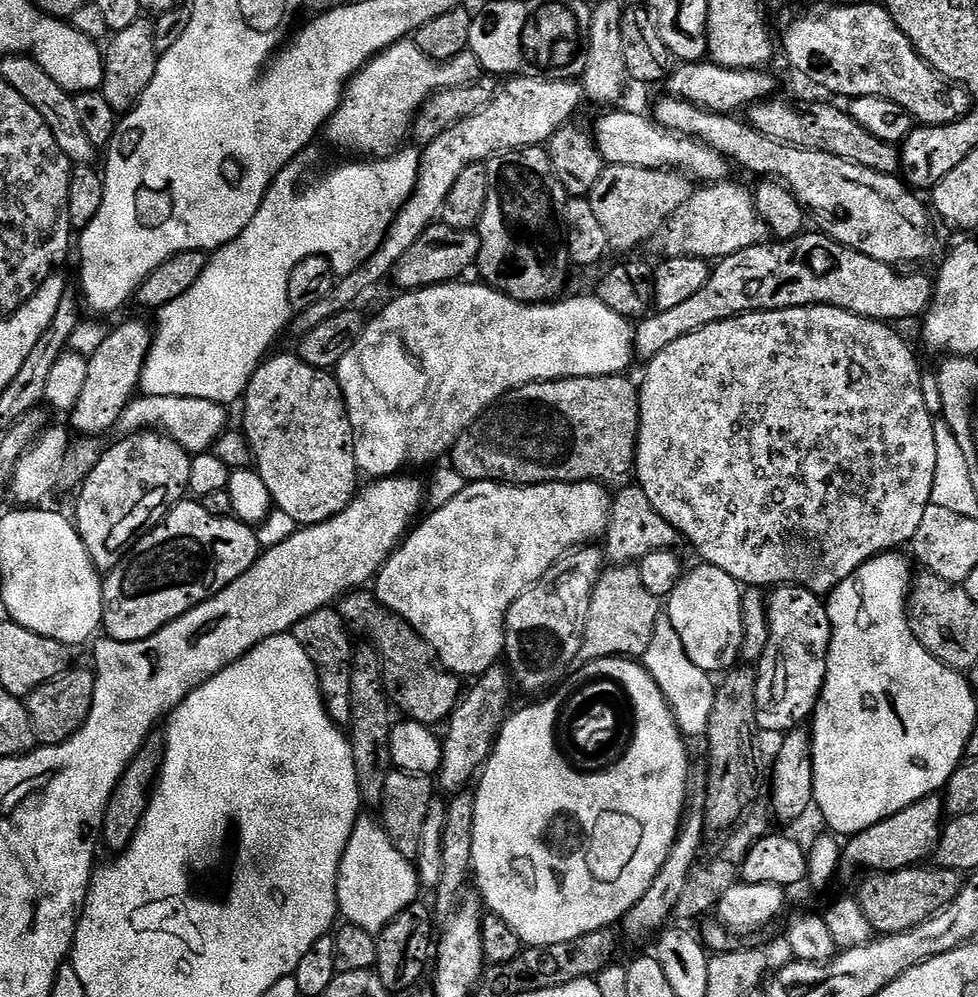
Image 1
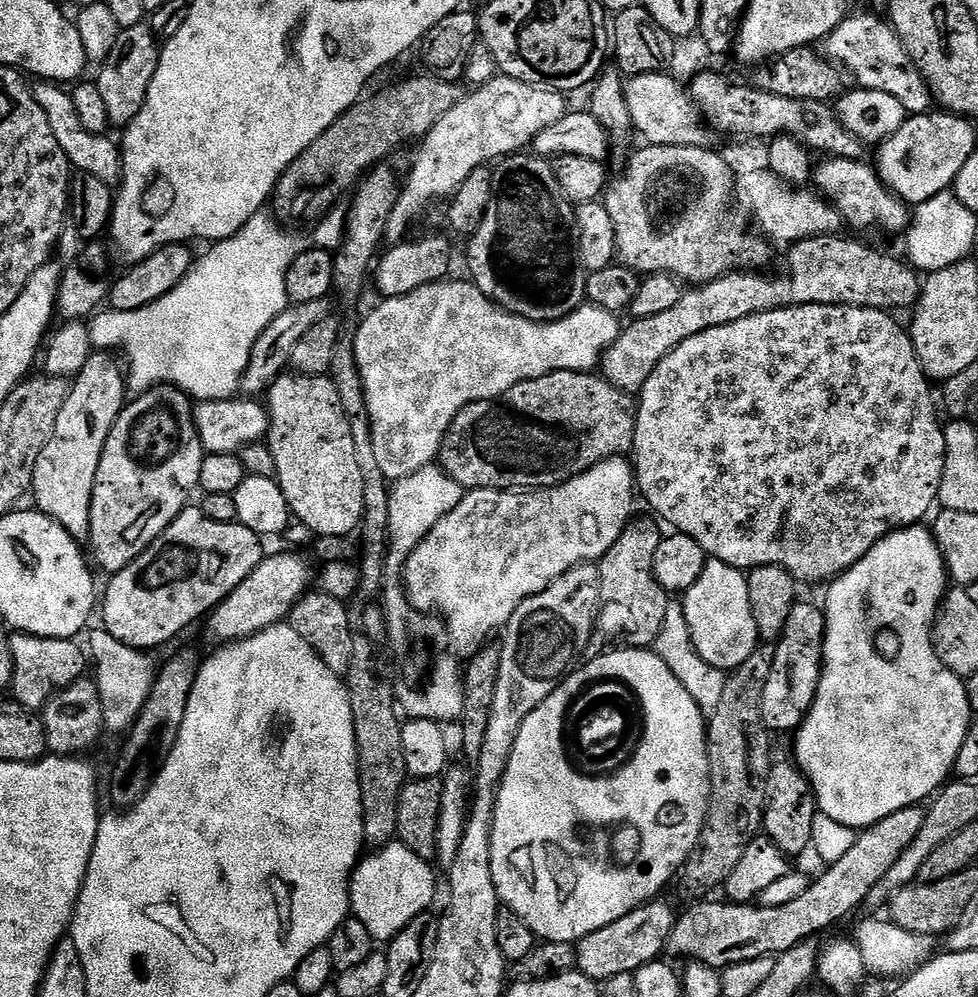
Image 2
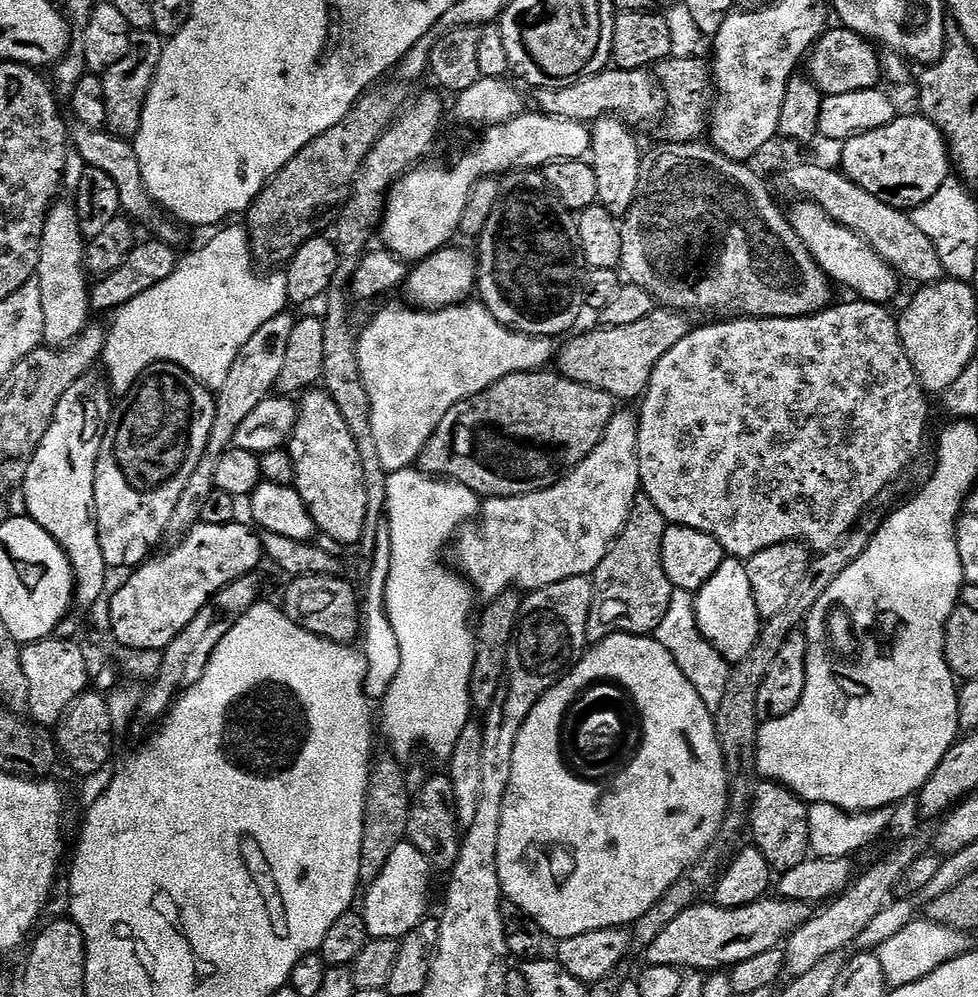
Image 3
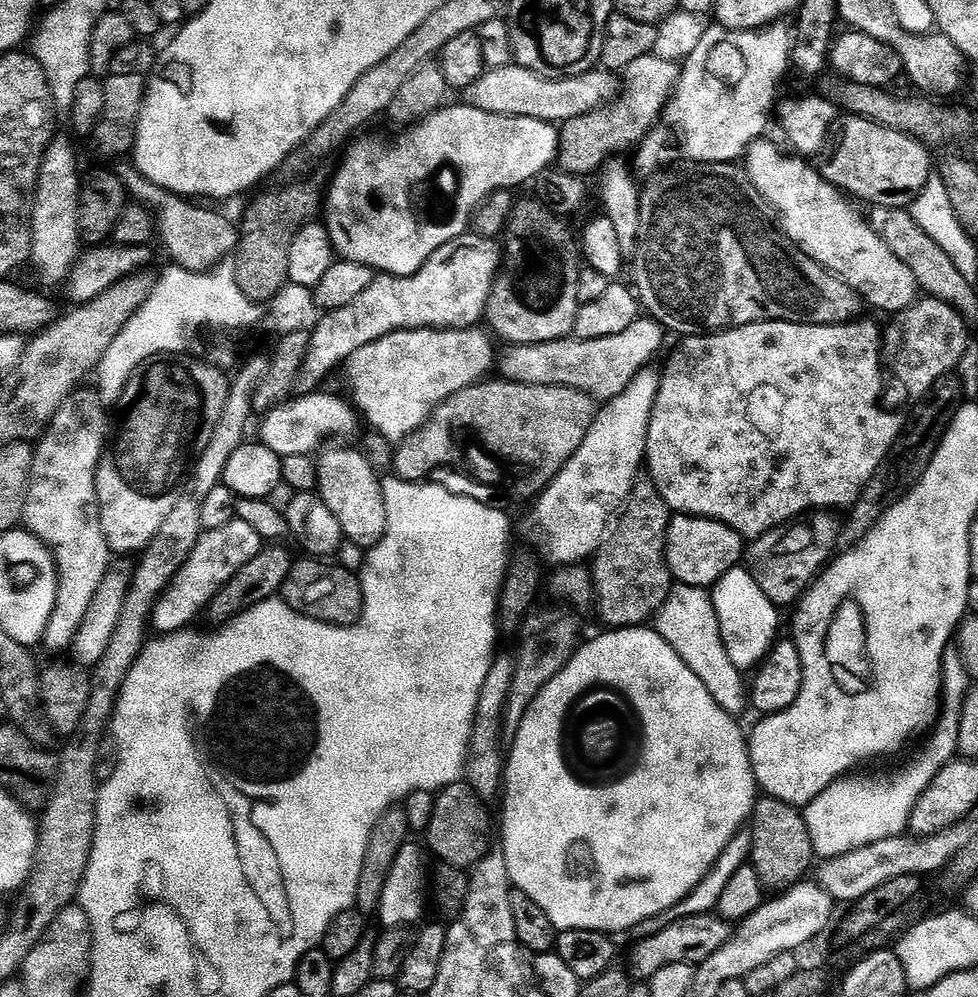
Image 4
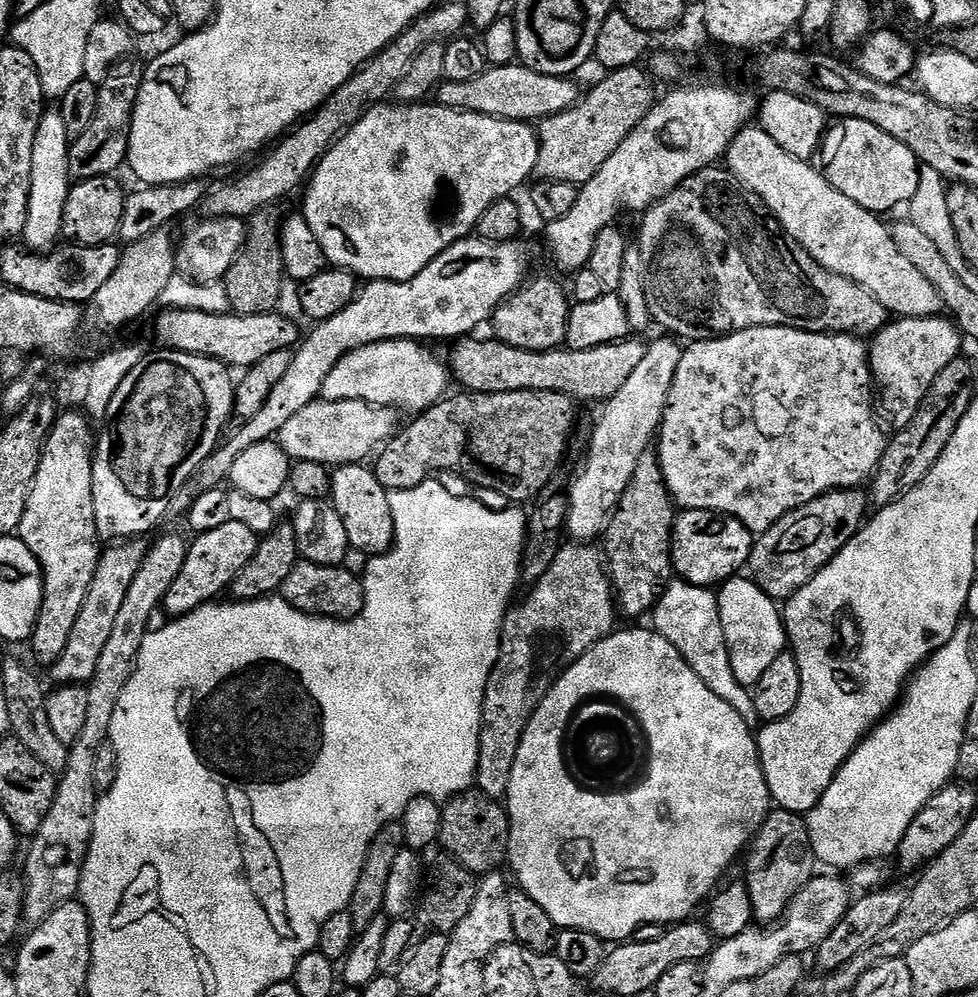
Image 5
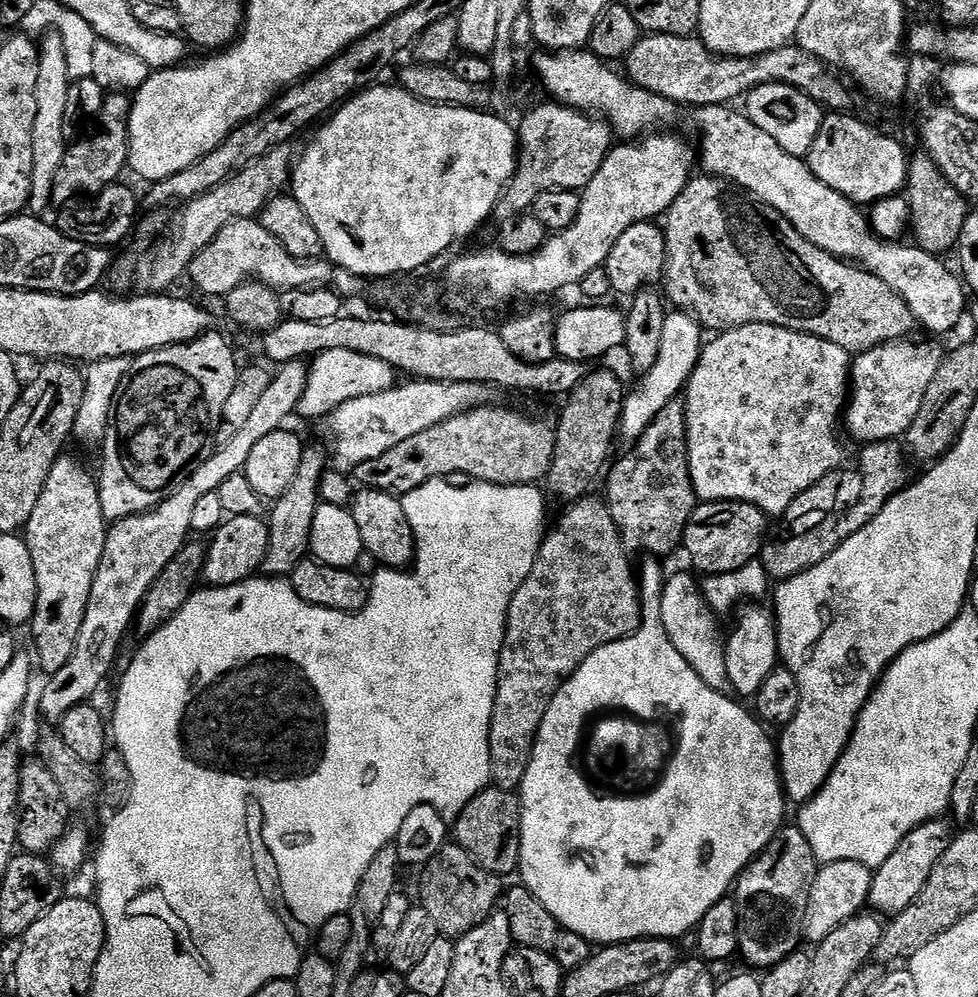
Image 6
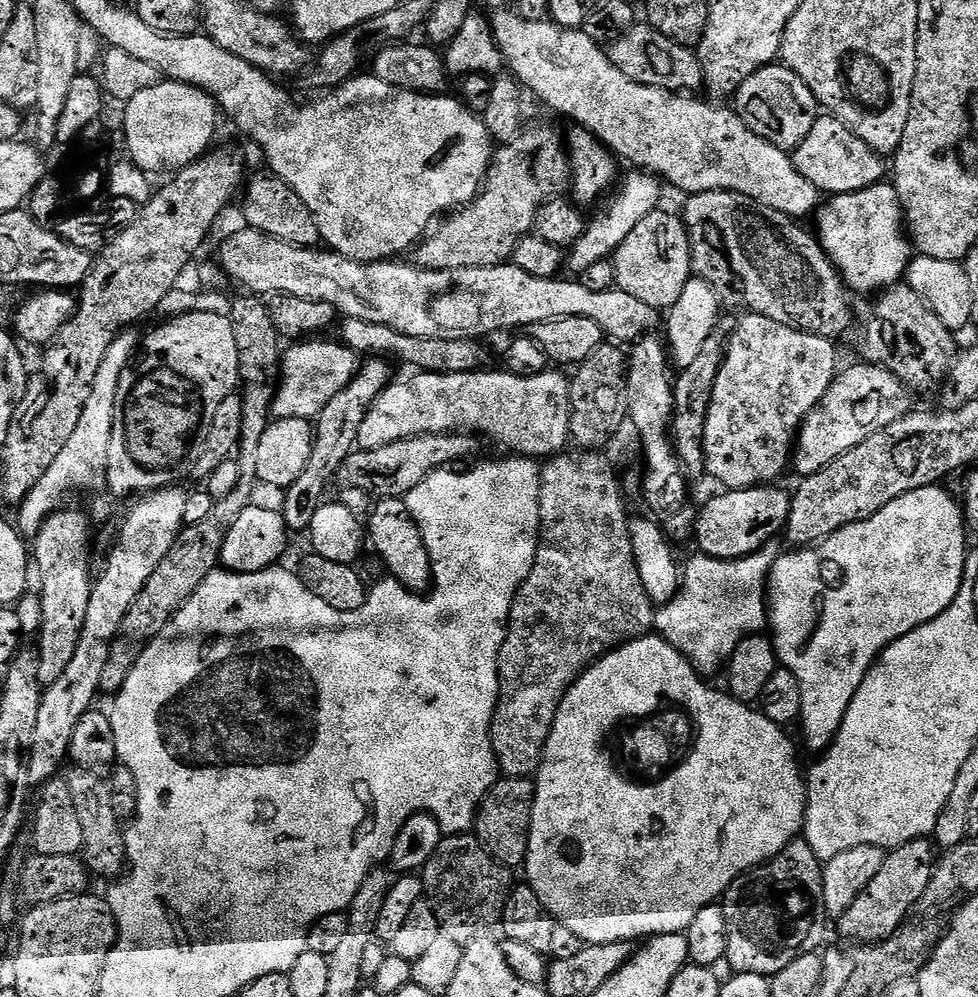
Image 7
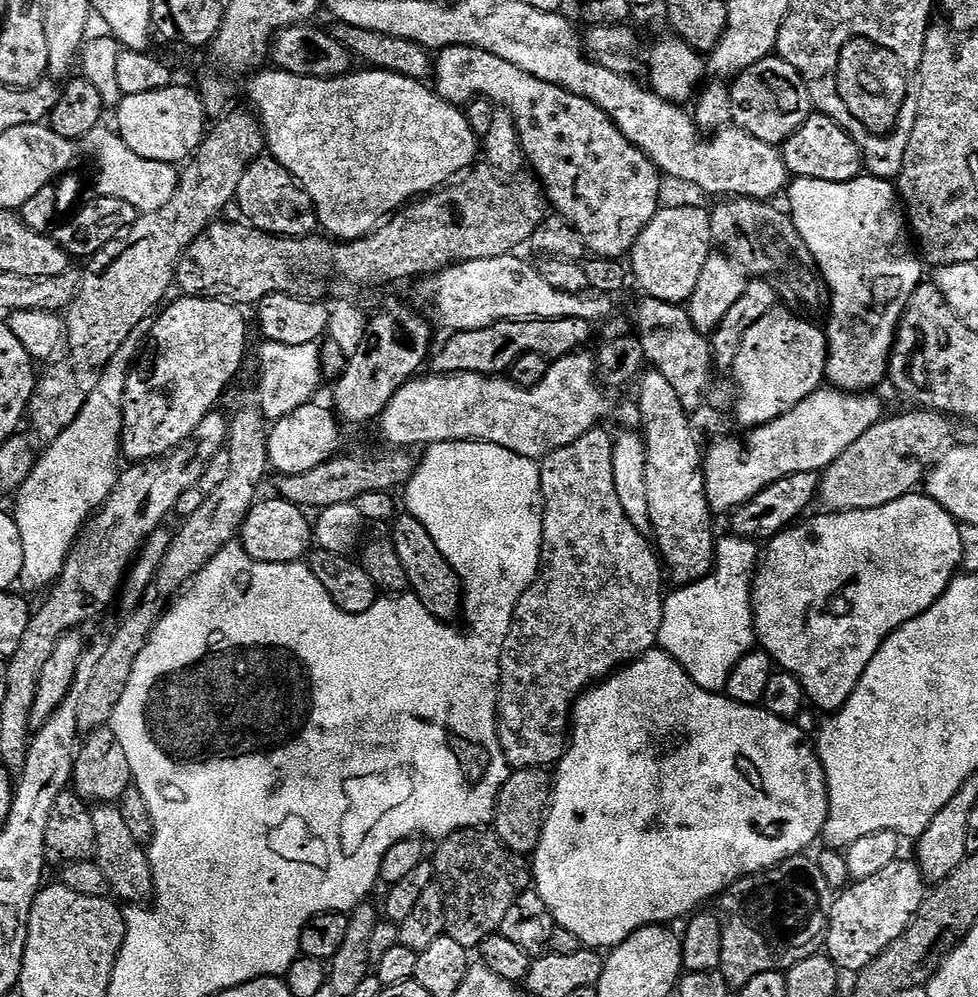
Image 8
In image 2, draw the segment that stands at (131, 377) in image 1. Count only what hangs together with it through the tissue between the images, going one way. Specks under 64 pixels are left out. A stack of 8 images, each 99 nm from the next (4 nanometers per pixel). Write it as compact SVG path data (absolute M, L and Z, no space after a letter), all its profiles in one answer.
M108 350L93 351L86 366L82 366L82 370L71 381L68 397L58 414L58 422L54 426L54 434L46 442L32 475L30 496L31 499L36 499L35 507L54 522L58 522L58 526L66 529L78 542L88 539L90 506L92 505L94 478L98 474L98 462L102 458L106 438L110 438L110 430L126 403L126 372L121 361L119 359L116 361L115 358L117 359Z

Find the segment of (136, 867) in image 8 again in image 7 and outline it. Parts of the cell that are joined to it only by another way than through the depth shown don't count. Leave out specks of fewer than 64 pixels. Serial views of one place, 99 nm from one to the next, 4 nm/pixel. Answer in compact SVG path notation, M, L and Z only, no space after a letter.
M69 767L66 779L74 801L74 811L82 826L82 859L89 873L96 876L119 877L125 871L128 855L124 849L124 828L117 814L114 814L111 786L101 773L88 768Z

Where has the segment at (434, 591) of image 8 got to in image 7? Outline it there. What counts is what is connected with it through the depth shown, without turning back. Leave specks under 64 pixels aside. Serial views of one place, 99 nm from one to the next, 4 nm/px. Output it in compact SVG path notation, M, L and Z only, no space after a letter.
M377 499L373 503L372 513L366 518L366 536L370 541L370 548L380 555L381 562L388 567L387 575L394 578L401 589L409 588L409 593L424 594L433 587L434 566L430 562L422 530L418 530L403 499Z

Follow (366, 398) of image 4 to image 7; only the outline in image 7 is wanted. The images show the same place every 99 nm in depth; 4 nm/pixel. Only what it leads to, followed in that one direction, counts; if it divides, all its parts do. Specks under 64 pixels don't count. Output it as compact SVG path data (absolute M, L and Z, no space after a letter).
M312 338L307 342L296 342L292 349L285 351L283 353L282 359L280 361L280 383L276 389L276 400L272 403L272 415L275 419L285 420L286 418L302 418L303 420L311 421L313 418L320 415L320 412L326 406L326 402L330 402L330 398L334 398L334 394L338 394L338 390L342 390L350 381L356 377L356 370L358 367L358 356L357 353L352 352L343 343L335 342L336 344L331 344L330 341L324 340L328 338Z

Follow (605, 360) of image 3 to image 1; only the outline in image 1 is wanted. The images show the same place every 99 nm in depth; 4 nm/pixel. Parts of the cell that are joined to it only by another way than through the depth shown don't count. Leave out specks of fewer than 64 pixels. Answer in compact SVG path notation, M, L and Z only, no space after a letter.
M819 230L805 231L792 240L756 244L719 261L706 286L687 302L643 317L634 328L634 352L639 359L641 356L641 361L647 362L662 354L670 342L678 342L678 338L714 322L748 312L809 308L811 304L829 304L881 322L920 318L932 304L934 280L931 275L923 276L916 271L920 270L899 276L893 265L850 250Z

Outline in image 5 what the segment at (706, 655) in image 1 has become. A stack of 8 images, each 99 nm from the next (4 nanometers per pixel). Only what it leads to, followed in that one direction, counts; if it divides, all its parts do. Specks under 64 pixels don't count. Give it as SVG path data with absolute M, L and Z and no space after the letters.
M744 578L725 580L723 584L719 585L718 595L720 597L720 613L722 614L722 630L726 634L730 666L734 666L734 678L738 678L742 687L751 690L755 688L758 678L762 678L765 670L772 665L774 658L778 658L778 654L786 651L788 634L784 631L784 618L777 601L771 600L756 585L755 580L751 578L740 579Z

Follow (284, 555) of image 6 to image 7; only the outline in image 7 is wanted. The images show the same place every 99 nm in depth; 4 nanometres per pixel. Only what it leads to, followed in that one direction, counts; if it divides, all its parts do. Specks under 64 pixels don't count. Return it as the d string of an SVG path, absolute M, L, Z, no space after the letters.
M368 358L357 367L356 377L349 382L320 412L314 420L314 435L310 462L306 462L306 470L298 474L298 478L283 493L284 505L282 511L284 520L293 533L307 533L310 522L314 522L314 514L318 514L320 505L325 503L328 483L335 481L340 474L340 467L346 462L351 452L357 451L360 443L362 422L366 422L366 414L370 406L382 395L389 384L393 383L393 365L384 358Z

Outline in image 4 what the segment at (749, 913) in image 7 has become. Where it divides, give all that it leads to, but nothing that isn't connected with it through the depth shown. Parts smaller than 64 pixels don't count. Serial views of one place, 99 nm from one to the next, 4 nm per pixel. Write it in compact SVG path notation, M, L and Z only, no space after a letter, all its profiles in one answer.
M773 796L757 799L756 809L750 817L752 828L751 867L756 869L758 878L765 889L787 890L801 883L804 876L813 871L814 853L810 842L810 830L804 821L804 813L797 805L776 800Z

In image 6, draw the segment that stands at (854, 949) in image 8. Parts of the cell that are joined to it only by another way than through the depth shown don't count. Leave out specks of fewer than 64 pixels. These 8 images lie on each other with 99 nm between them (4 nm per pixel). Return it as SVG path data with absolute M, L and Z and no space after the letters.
M937 818L910 830L910 834L898 842L898 850L894 850L894 854L890 854L890 858L886 858L886 862L873 871L868 904L877 913L888 918L897 916L906 910L906 906L910 906L910 902L914 902L914 898L918 898L918 894L922 894L922 886L926 886L926 878L930 878L938 858L942 858L952 844L954 832L948 829L947 823L947 819Z

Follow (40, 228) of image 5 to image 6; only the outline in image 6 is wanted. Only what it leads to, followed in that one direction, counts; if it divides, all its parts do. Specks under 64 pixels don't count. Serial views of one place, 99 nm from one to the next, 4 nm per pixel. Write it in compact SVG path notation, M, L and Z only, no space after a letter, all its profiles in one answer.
M50 31L39 41L40 61L38 62L38 115L34 118L34 170L32 171L32 193L28 199L28 208L33 213L44 214L52 204L52 187L54 174L62 167L62 158L66 147L64 128L68 124L66 118L66 102L70 98L73 81L67 70L66 50L63 40L56 31Z

